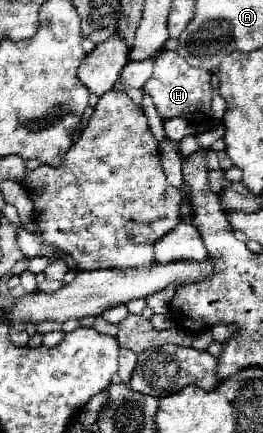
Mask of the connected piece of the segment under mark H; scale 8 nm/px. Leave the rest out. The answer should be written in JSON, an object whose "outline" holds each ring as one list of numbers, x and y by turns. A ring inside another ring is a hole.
{"outline":[[165,50,155,60,153,76,147,80,145,90,151,94,155,108,163,120,167,118,185,118,189,124,205,124,209,122,209,106,211,106,211,92,213,92,213,78,207,70,193,68,181,58,179,52]]}

